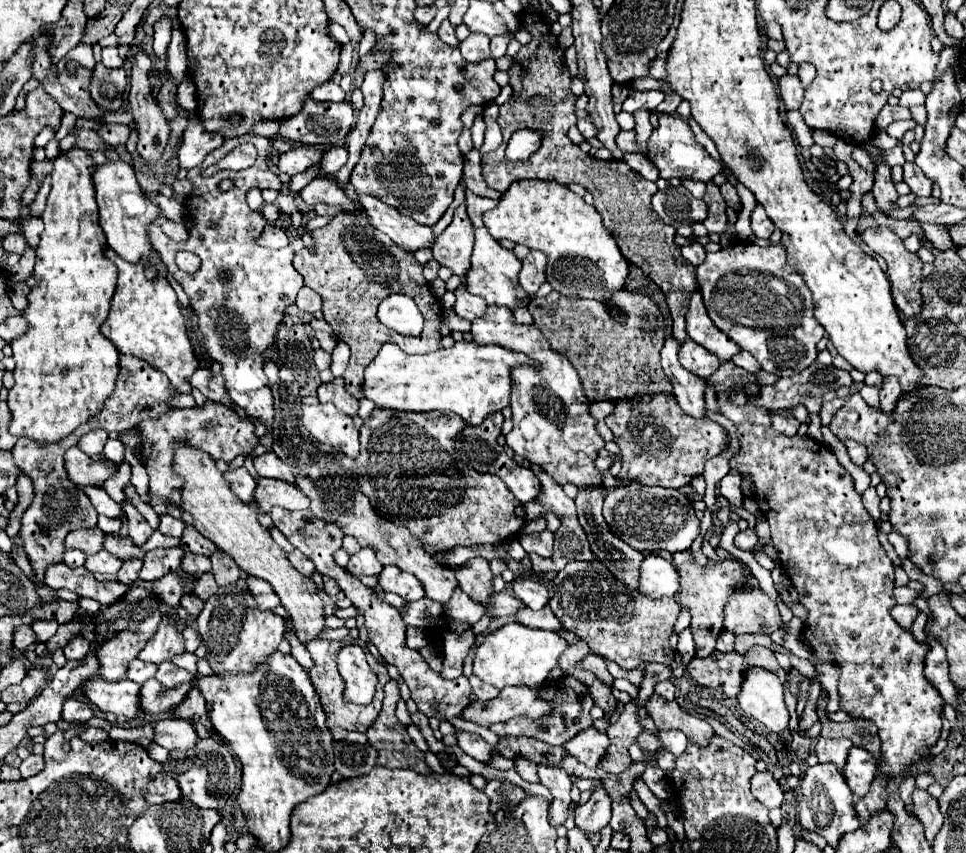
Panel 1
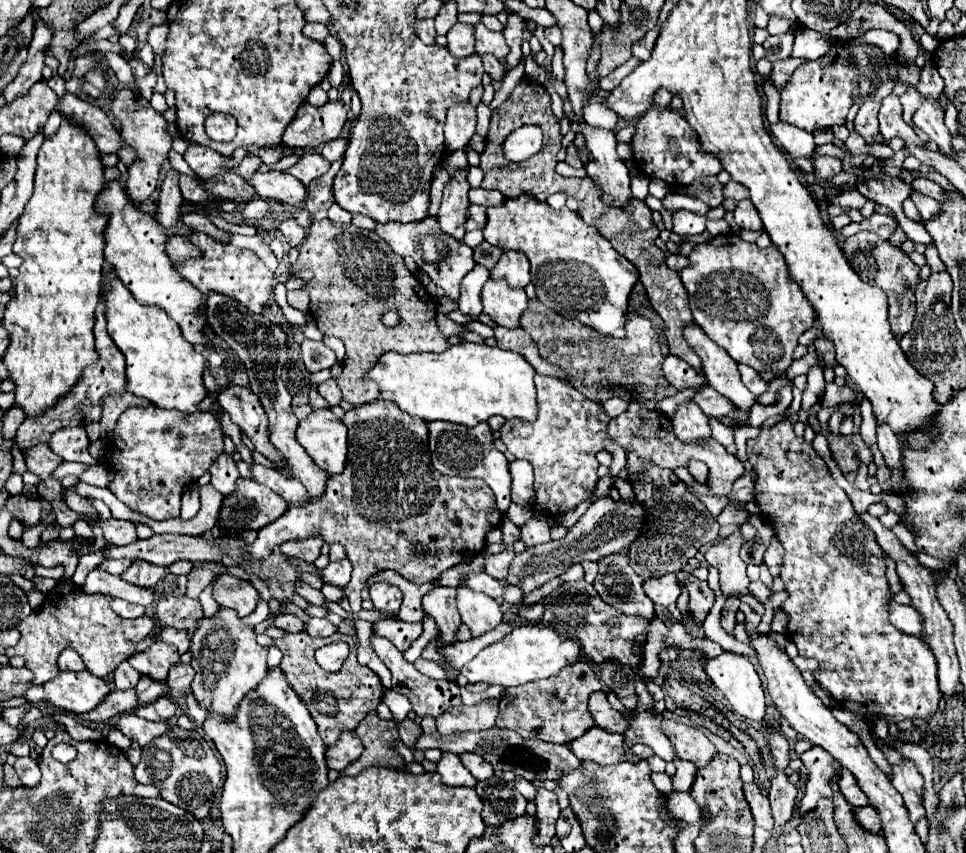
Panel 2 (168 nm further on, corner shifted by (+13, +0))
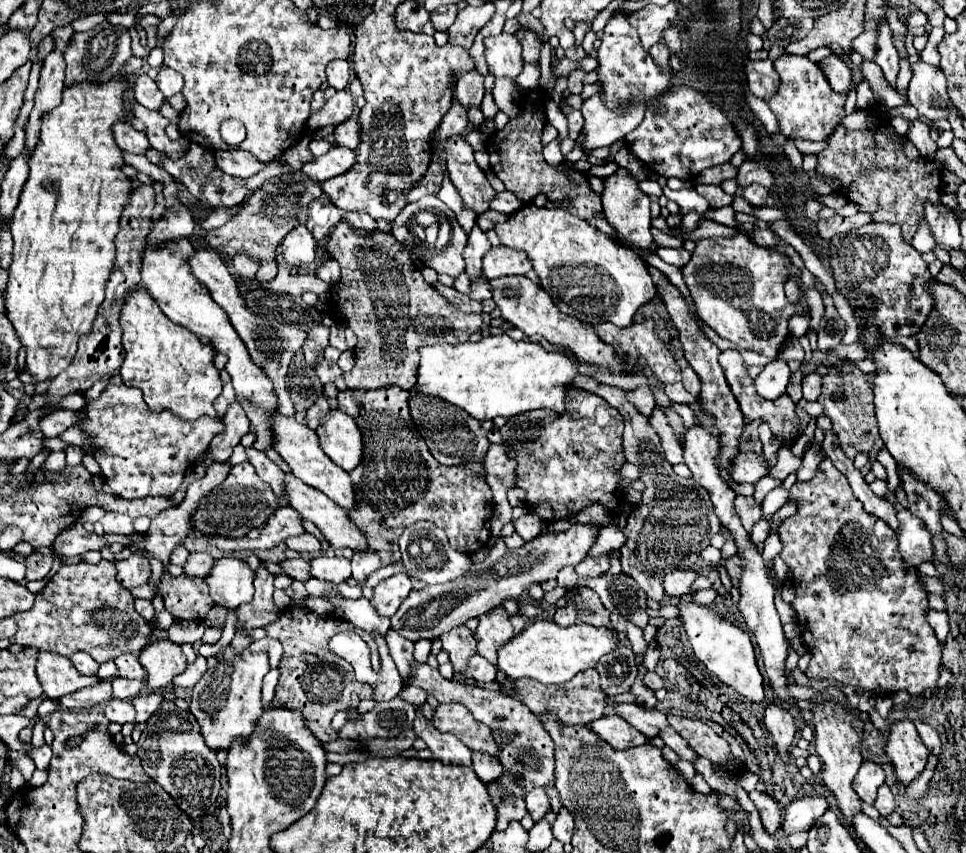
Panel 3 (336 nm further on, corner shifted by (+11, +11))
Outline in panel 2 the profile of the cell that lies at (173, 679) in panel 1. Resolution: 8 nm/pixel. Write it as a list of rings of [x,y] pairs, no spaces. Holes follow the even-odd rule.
[[[140,678],[140,682],[136,684],[138,704],[148,704],[148,702],[160,698],[164,692],[166,692],[164,682],[148,682],[148,678]]]

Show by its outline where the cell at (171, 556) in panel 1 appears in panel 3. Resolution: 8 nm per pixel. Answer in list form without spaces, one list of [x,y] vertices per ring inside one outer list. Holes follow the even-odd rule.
[[[132,555],[130,559],[116,563],[116,579],[122,587],[132,589],[136,585],[144,585],[150,577],[150,561],[142,555]]]

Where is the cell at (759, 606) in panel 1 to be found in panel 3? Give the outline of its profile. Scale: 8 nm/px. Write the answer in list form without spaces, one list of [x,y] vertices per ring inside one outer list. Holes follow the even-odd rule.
[[[738,495],[736,499],[734,499],[734,507],[736,507],[736,511],[738,511],[738,517],[742,519],[742,525],[750,531],[752,529],[752,525],[758,521],[758,519],[762,519],[762,507],[754,501],[754,497],[742,497],[742,495]]]

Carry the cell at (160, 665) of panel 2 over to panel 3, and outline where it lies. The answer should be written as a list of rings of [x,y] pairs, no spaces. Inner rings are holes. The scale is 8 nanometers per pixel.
[[[158,639],[140,653],[140,663],[146,669],[146,685],[150,691],[160,691],[172,683],[174,675],[186,669],[186,657],[178,643]]]

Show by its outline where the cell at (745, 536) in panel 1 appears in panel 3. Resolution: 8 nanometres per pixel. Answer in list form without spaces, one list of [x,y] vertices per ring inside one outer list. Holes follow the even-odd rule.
[[[760,519],[754,527],[752,527],[752,533],[750,533],[750,539],[758,545],[758,543],[764,543],[764,539],[770,535],[770,523],[766,519]]]

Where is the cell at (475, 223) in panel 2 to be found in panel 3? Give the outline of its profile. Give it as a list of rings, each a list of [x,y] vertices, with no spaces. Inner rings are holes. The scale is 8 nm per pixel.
[[[488,209],[488,211],[484,211],[482,215],[478,215],[478,219],[476,219],[476,223],[478,223],[478,227],[482,229],[482,231],[488,231],[488,229],[492,229],[496,223],[500,223],[502,219],[506,219],[502,213],[498,213],[498,211],[492,211],[492,209]]]

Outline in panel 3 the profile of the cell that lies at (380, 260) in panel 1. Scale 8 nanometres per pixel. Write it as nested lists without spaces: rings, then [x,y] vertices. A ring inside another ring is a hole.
[[[340,221],[328,235],[324,247],[342,267],[340,281],[330,289],[328,311],[358,337],[354,349],[356,365],[350,373],[342,375],[348,389],[382,389],[386,385],[412,389],[416,381],[418,347],[464,343],[480,329],[480,315],[454,309],[424,281],[422,273],[412,265],[408,249],[390,233],[364,231]]]

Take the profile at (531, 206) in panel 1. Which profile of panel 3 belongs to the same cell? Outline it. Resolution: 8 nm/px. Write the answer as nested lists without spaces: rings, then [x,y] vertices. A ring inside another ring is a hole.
[[[530,203],[514,215],[508,215],[494,231],[502,245],[522,249],[530,255],[542,289],[558,303],[562,313],[574,315],[584,323],[610,321],[618,327],[628,327],[636,309],[656,295],[646,263],[642,263],[634,251],[626,251],[622,243],[568,211]]]

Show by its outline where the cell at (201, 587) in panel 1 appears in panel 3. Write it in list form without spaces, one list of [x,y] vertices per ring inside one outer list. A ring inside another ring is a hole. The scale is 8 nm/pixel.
[[[192,553],[184,565],[186,575],[190,577],[206,577],[210,575],[210,567],[214,567],[214,559],[208,553]]]

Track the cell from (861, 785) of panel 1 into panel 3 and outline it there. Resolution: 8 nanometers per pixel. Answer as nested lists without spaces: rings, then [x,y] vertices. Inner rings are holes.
[[[864,761],[854,777],[854,791],[858,791],[858,797],[864,803],[874,803],[878,787],[884,783],[884,769],[872,761]]]

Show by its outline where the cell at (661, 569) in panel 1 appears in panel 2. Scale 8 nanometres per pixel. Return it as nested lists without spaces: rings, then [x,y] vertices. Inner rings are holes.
[[[666,574],[664,578],[652,578],[652,580],[648,580],[644,584],[644,590],[646,590],[646,596],[656,606],[670,606],[680,596],[680,586],[678,586],[674,574]]]

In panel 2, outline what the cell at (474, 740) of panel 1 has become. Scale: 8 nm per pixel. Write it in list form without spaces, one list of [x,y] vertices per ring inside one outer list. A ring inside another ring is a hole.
[[[462,754],[460,758],[462,758],[464,766],[470,770],[470,774],[476,780],[486,780],[486,778],[492,778],[494,776],[492,766],[488,766],[488,762],[484,762],[480,756],[476,756],[476,754]]]

